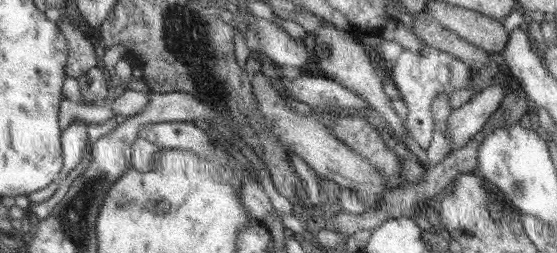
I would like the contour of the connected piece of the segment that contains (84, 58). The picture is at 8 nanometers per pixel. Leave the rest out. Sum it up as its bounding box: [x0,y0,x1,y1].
[57,17,101,77]

